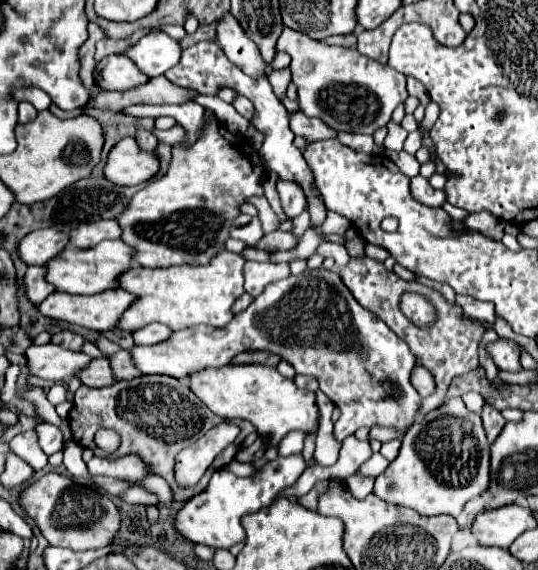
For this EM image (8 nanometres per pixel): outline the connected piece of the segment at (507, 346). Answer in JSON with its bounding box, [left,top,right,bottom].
[488,339,522,373]

